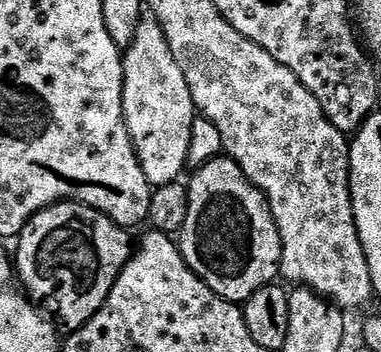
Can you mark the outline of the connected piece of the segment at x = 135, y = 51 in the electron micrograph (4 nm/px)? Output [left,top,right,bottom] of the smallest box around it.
[122,16,196,186]

